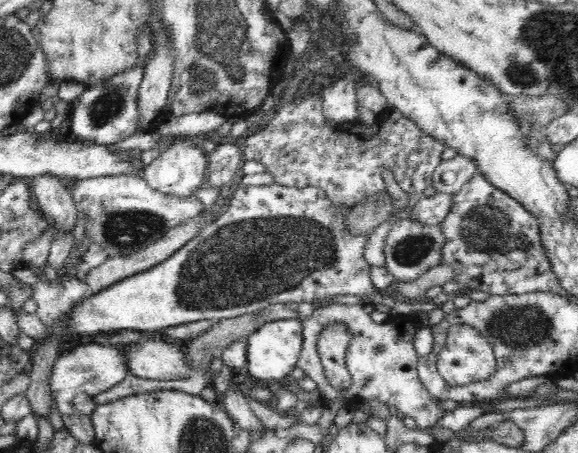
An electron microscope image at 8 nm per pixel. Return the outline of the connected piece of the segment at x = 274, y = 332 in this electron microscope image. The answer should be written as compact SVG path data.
M280 319L264 323L246 340L246 379L253 379L256 383L262 380L269 384L277 382L280 386L286 386L287 377L298 364L302 345L303 321L300 319Z

